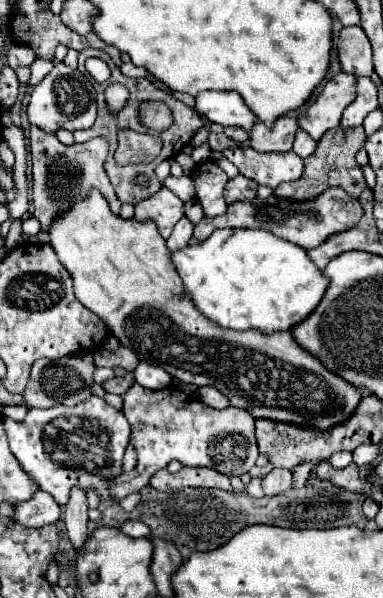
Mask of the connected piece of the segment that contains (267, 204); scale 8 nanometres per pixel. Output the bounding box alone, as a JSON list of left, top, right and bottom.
[193,187,363,249]

